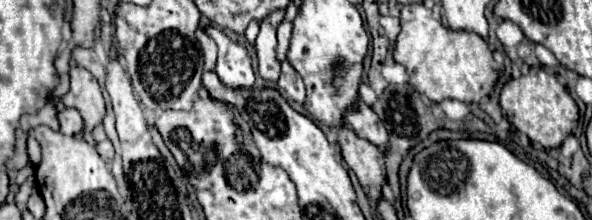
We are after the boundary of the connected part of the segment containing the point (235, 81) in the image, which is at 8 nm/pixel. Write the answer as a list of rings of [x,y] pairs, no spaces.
[[[212,26],[206,28],[206,34],[218,46],[218,64],[216,74],[226,88],[252,88],[254,86],[254,70],[250,66],[248,52],[232,42],[222,30]]]

